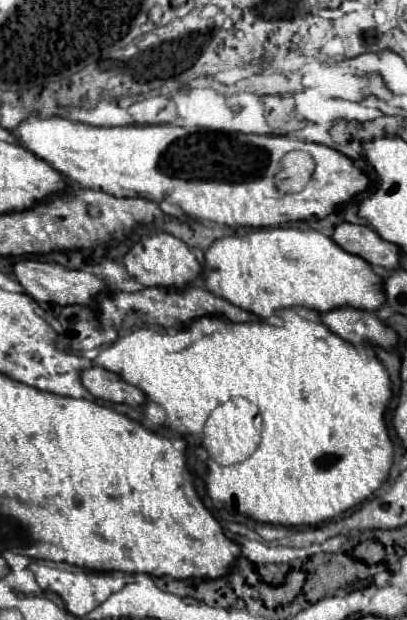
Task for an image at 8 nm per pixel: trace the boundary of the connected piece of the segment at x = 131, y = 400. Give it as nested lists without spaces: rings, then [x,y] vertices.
[[[92,366],[82,372],[82,384],[88,388],[90,394],[96,398],[108,400],[108,402],[126,402],[130,406],[138,406],[142,402],[148,402],[148,398],[142,398],[142,390],[124,382],[118,374]]]

